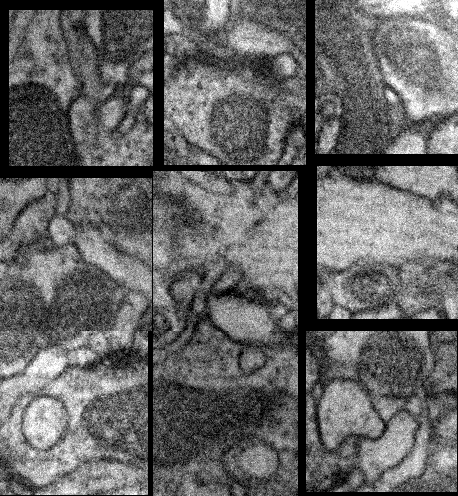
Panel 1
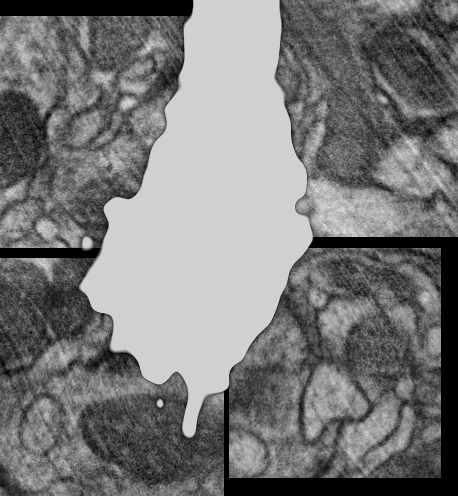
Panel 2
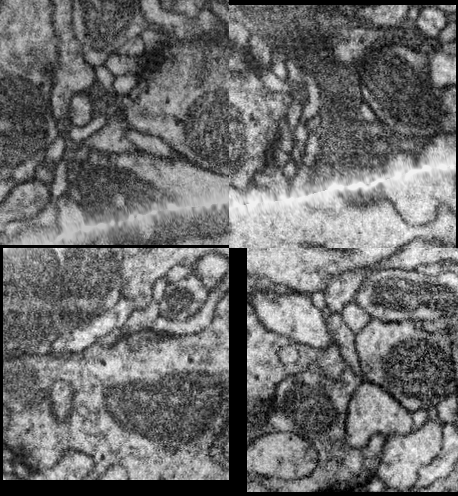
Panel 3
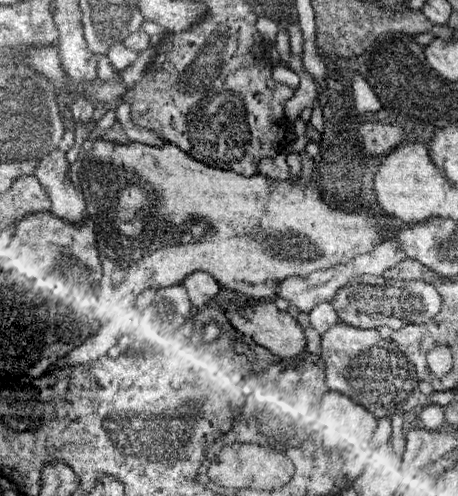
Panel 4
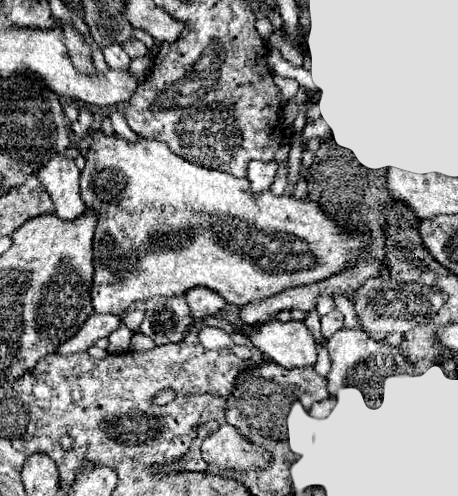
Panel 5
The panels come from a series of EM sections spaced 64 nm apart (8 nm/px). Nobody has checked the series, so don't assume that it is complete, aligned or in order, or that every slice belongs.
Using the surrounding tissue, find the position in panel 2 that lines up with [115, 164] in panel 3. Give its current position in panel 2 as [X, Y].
[112, 182]

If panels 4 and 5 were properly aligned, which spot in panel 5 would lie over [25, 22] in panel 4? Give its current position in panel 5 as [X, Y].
[28, 14]

